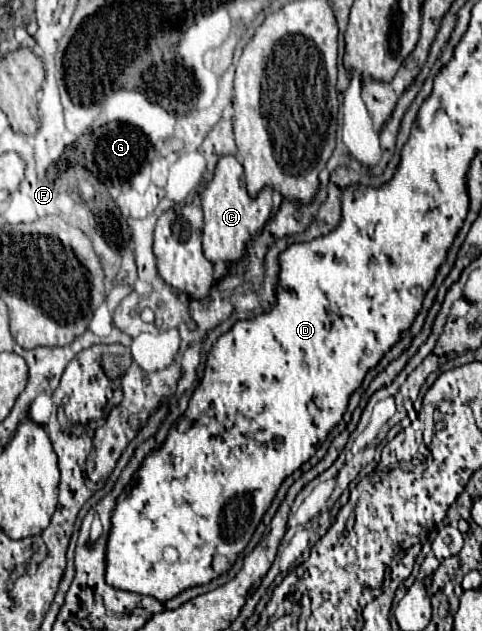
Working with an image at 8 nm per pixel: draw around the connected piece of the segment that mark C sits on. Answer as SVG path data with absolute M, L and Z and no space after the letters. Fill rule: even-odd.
M234 155L218 157L212 179L202 191L202 209L204 209L204 255L216 261L236 263L246 247L250 245L252 235L256 235L270 219L272 211L272 189L264 187L256 197L250 197L244 183L244 171Z

